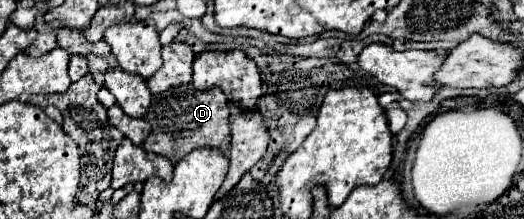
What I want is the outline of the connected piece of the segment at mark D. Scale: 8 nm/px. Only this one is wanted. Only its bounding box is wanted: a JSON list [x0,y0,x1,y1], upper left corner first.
[143,85,231,163]

